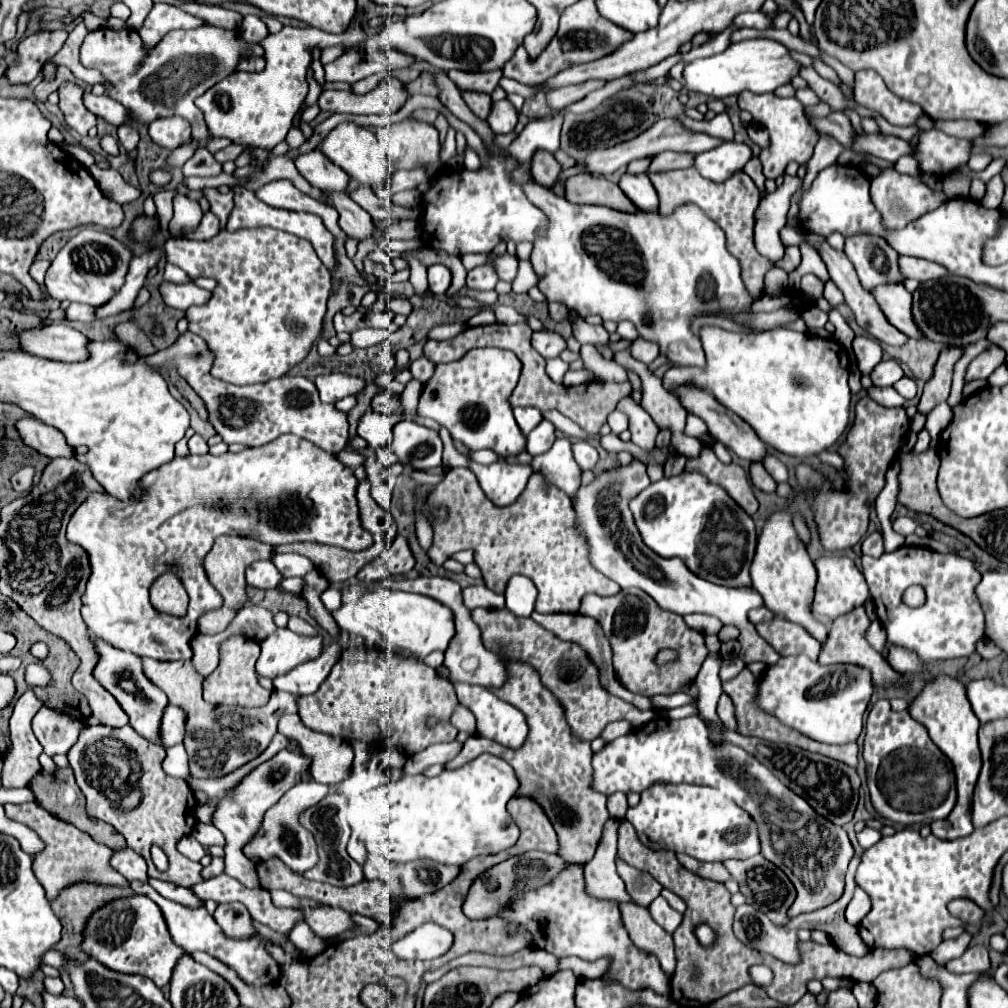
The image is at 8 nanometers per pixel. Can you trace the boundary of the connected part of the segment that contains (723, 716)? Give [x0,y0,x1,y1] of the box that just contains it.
[718,694,736,730]

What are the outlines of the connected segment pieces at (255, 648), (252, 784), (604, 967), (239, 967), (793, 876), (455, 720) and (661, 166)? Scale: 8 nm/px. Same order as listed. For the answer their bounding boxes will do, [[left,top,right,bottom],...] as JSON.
[[204,636,270,708],[214,752,312,888],[560,956,612,978],[132,882,280,988],[592,716,854,918],[450,706,476,734],[646,152,694,174]]

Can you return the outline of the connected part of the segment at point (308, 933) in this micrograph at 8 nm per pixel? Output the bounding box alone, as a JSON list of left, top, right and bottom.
[288,922,324,958]

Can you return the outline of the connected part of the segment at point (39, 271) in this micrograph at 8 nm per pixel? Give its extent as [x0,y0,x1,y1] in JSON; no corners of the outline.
[30,260,50,284]

